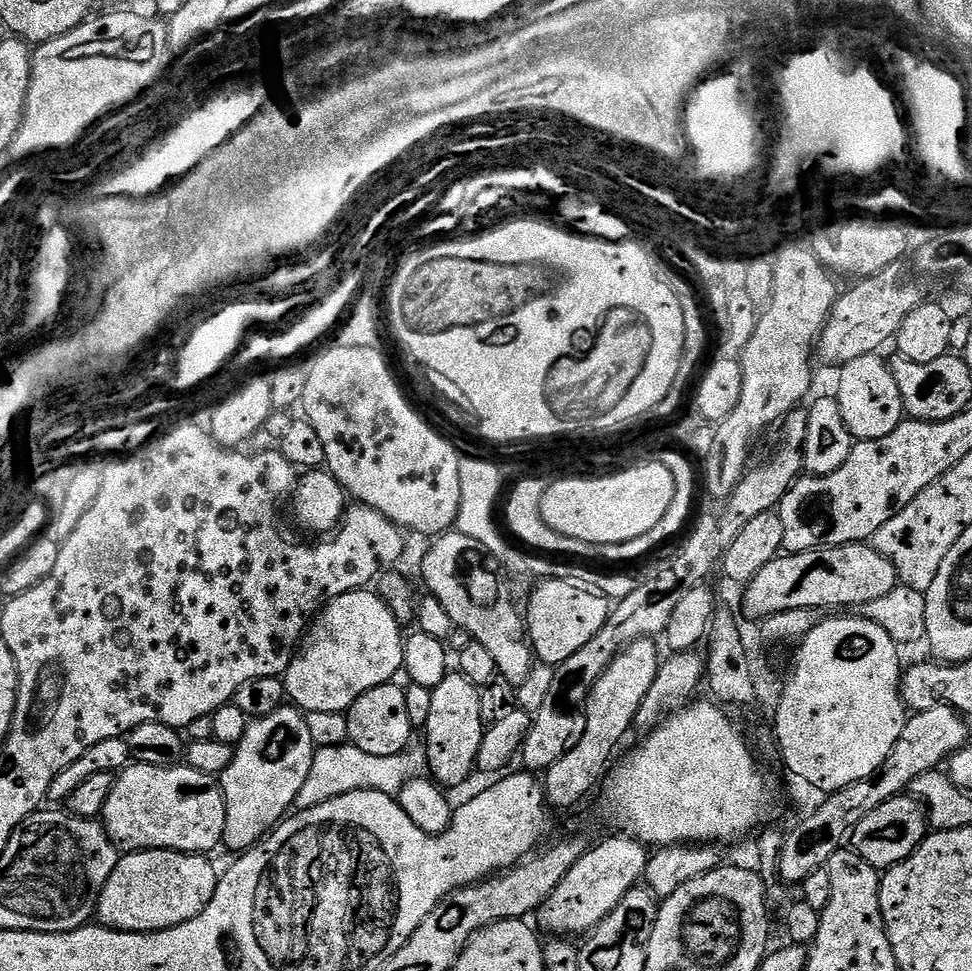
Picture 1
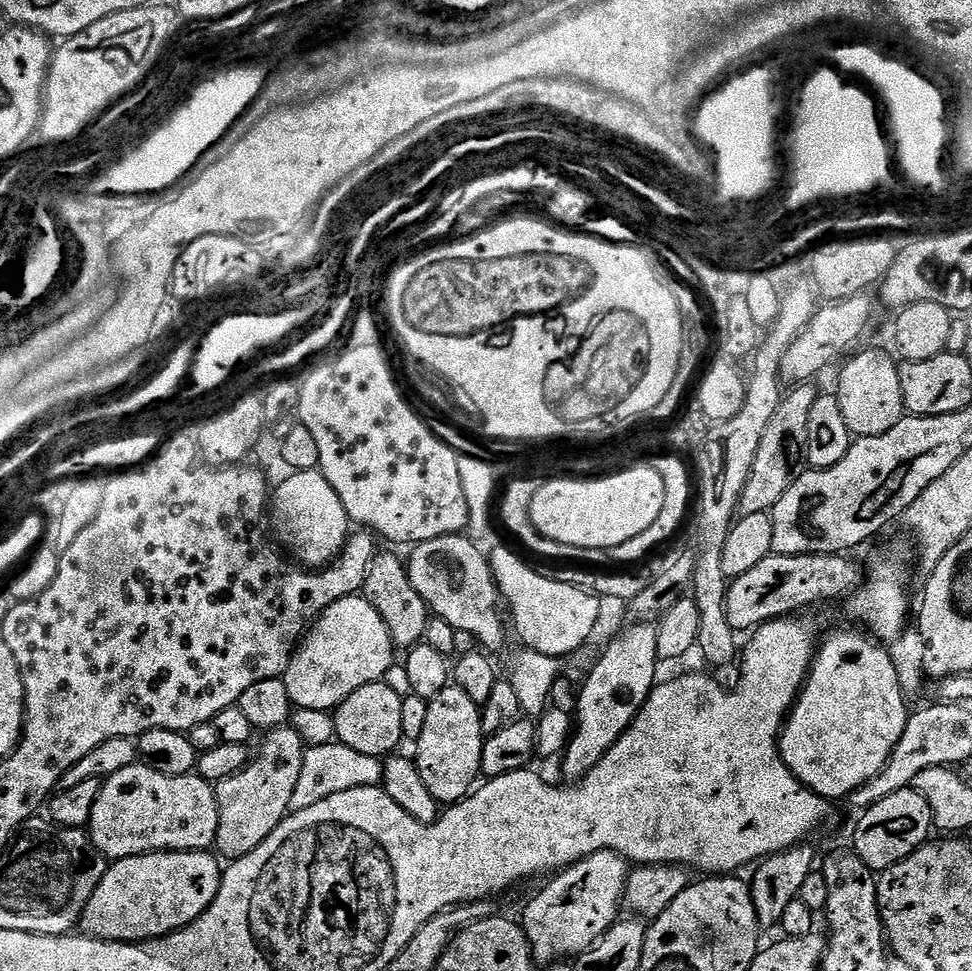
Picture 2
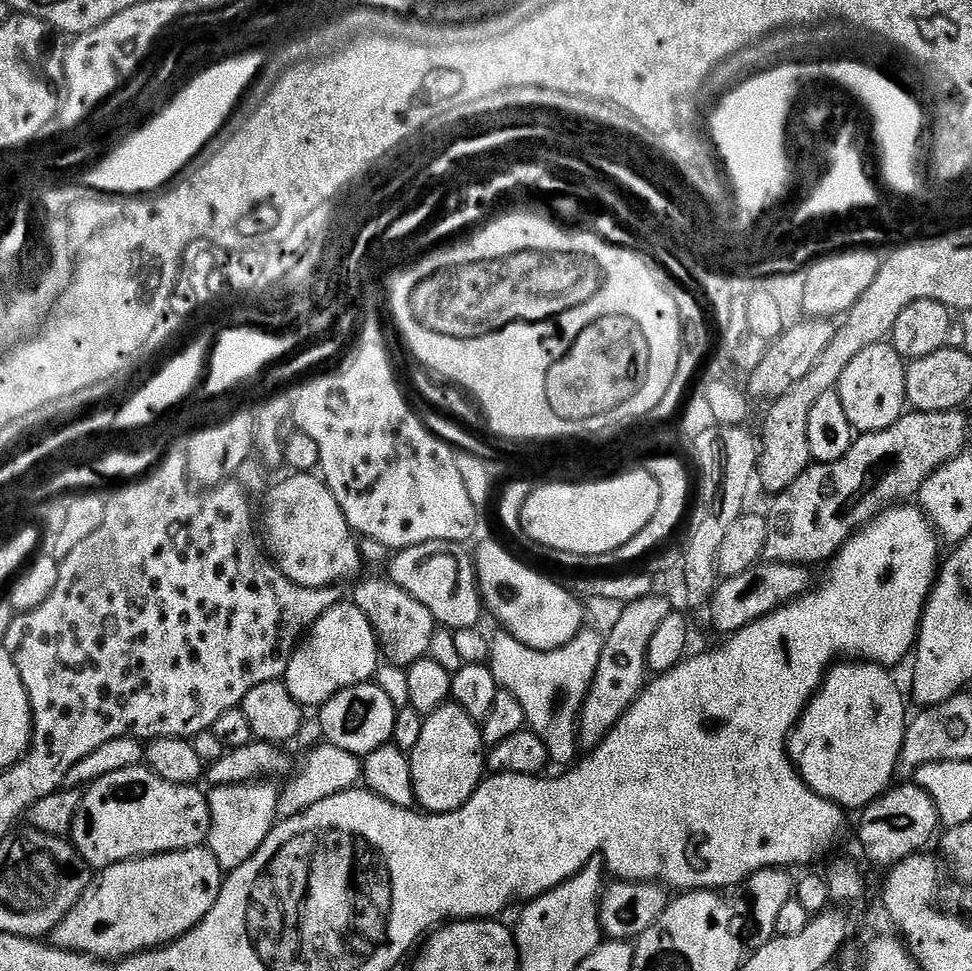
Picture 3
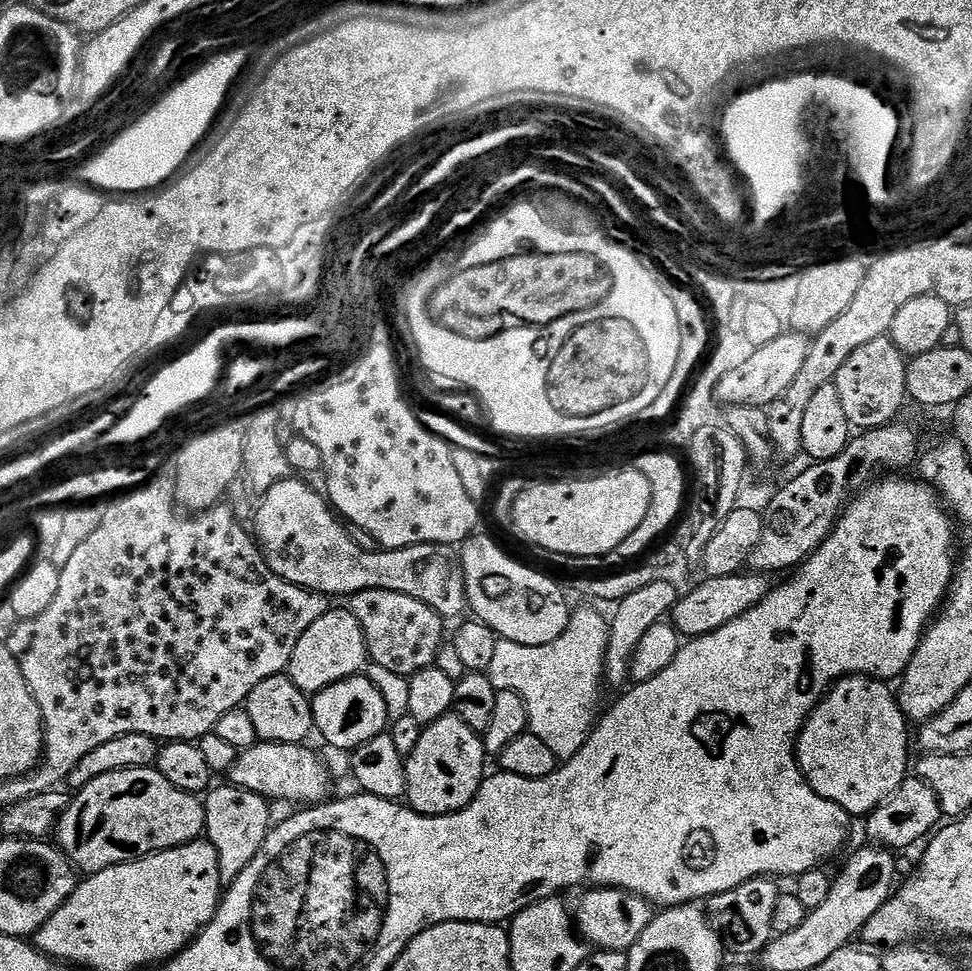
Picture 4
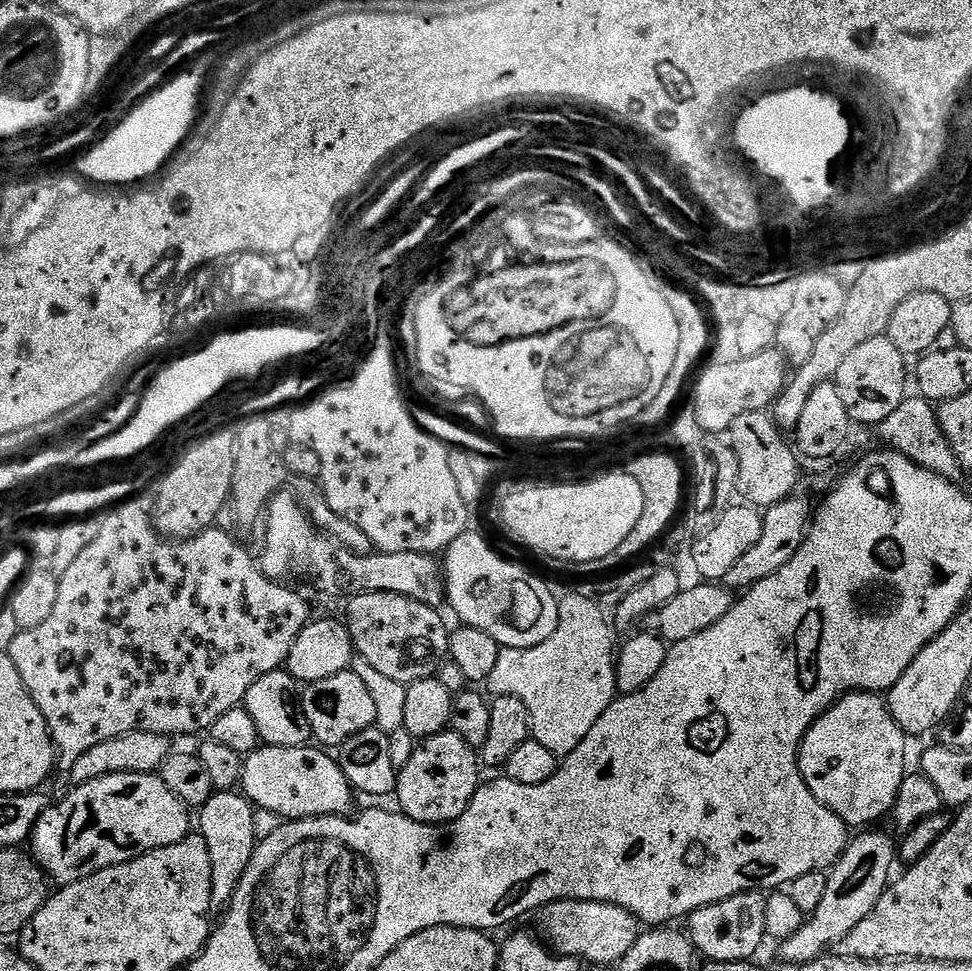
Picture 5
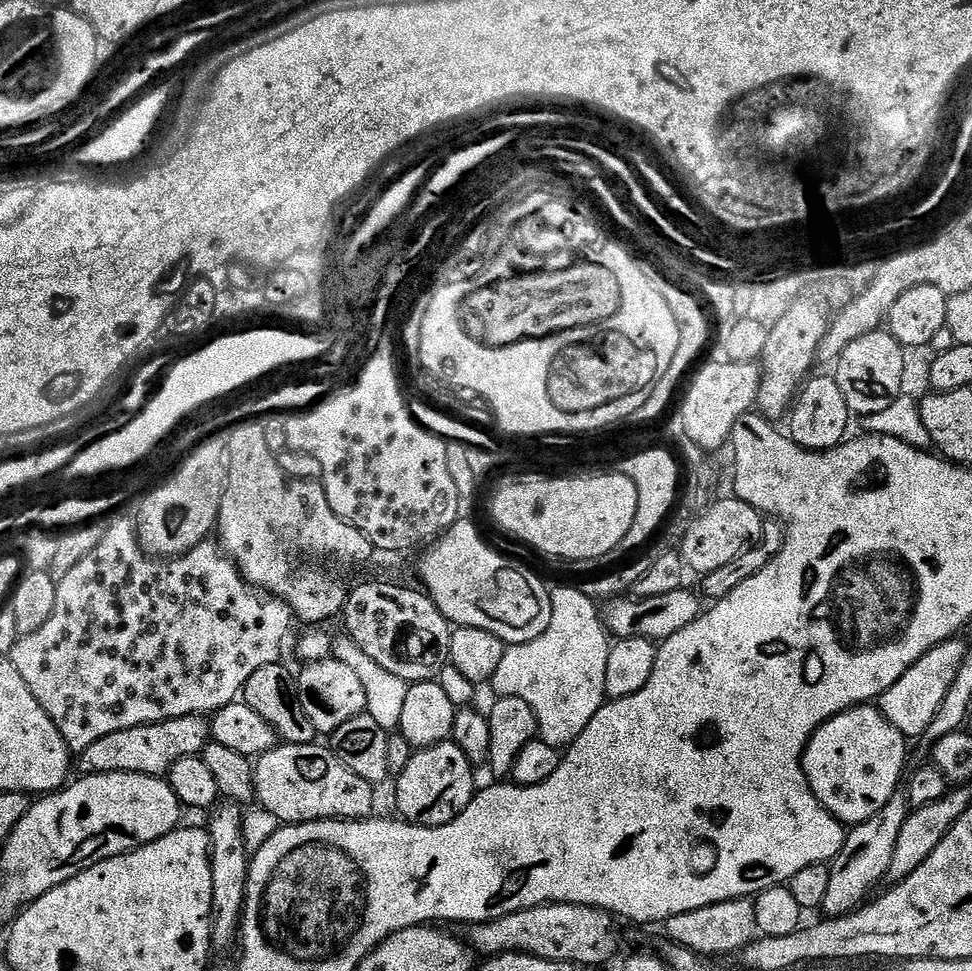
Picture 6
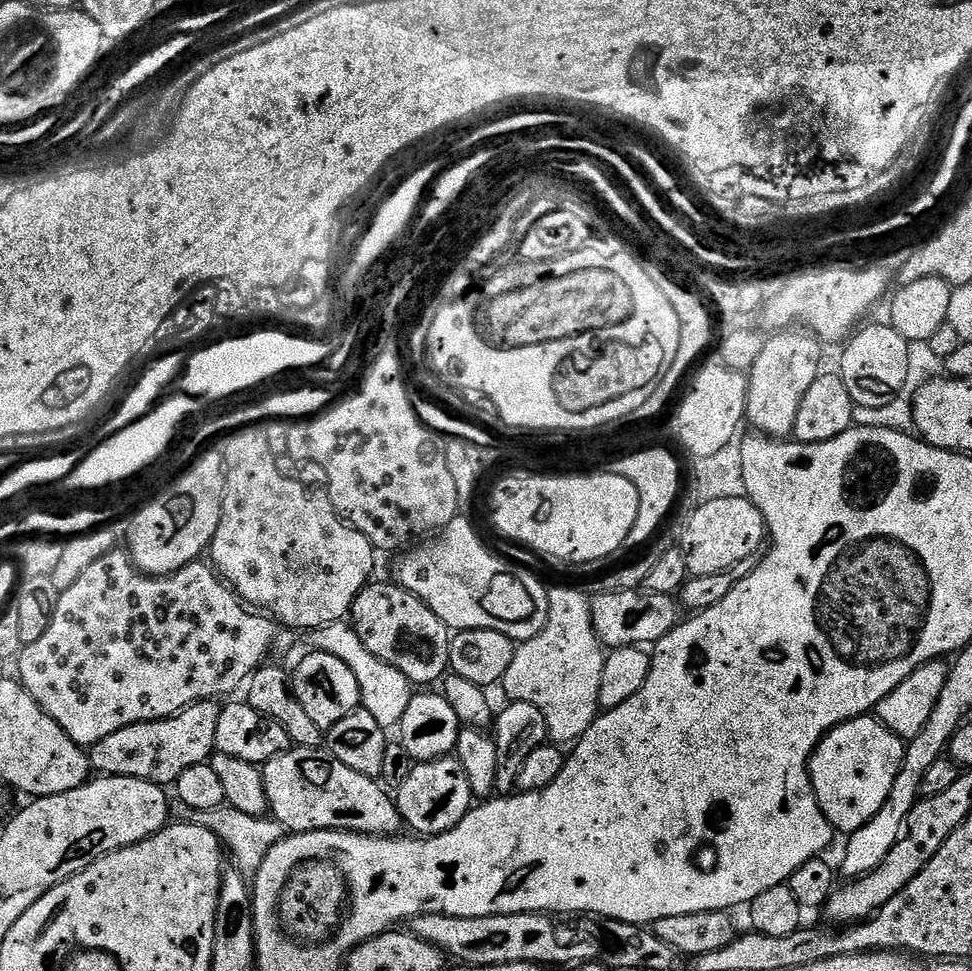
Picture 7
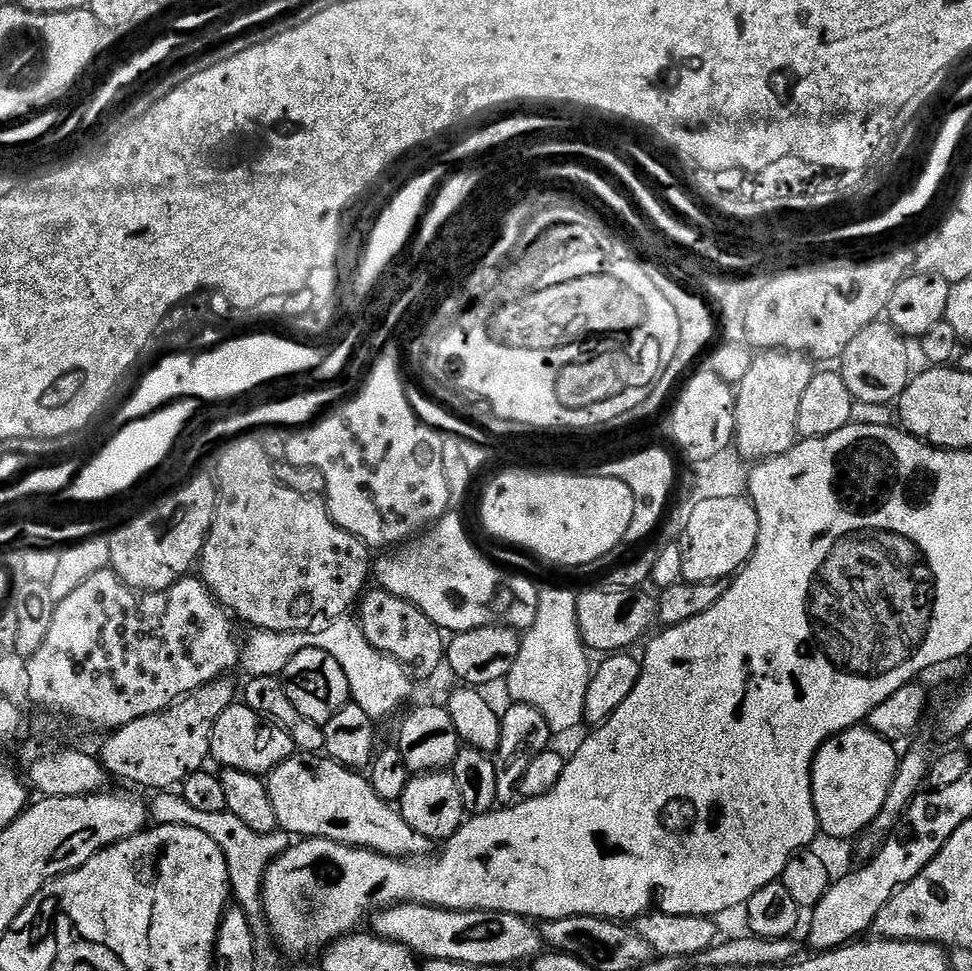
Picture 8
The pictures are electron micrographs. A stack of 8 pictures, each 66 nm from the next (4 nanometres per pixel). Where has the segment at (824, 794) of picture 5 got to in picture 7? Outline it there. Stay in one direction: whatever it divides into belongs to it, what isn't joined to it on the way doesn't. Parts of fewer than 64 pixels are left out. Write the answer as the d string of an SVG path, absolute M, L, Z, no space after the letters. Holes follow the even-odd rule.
M872 714L848 720L826 733L812 754L808 772L812 776L812 789L818 806L837 833L856 832L862 826L866 826L866 822L870 822L870 818L874 818L874 814L878 814L878 810L882 810L882 802L886 802L886 798L890 798L894 778L898 778L898 770L904 764L905 747L905 741L894 735L883 722Z

